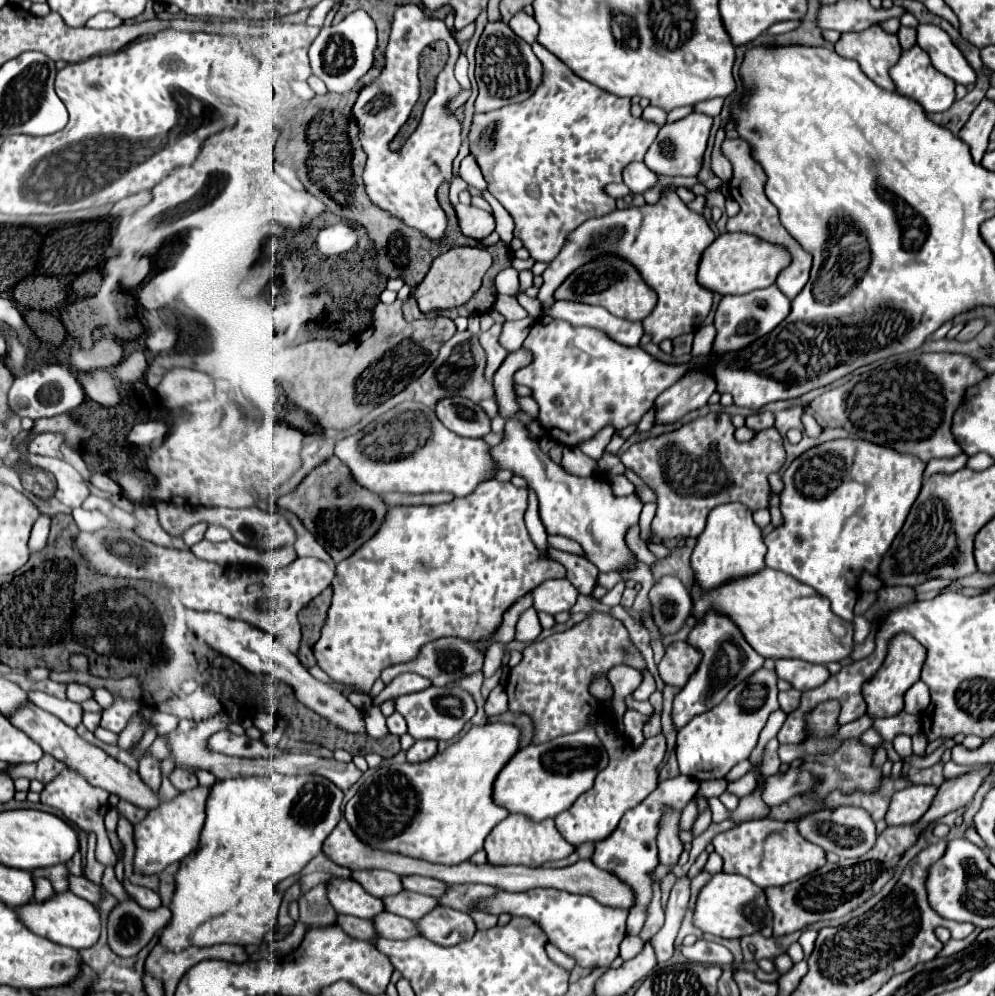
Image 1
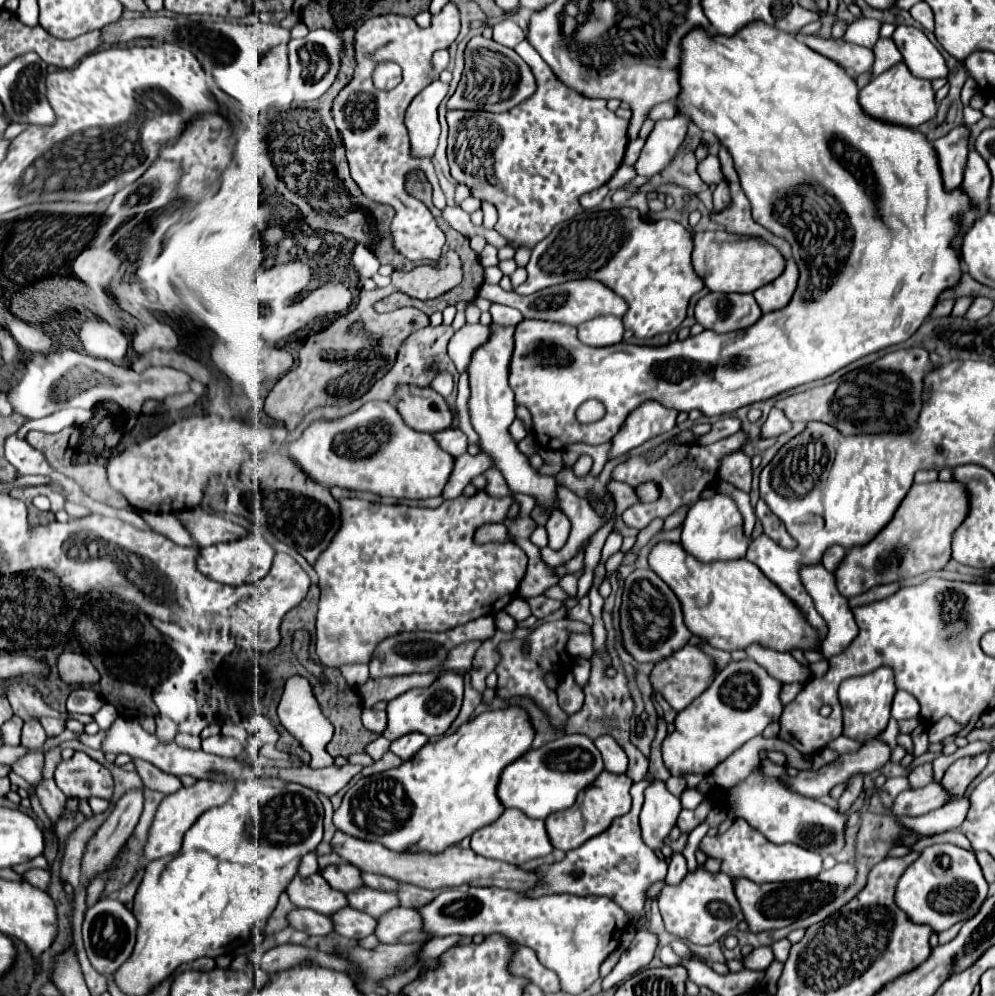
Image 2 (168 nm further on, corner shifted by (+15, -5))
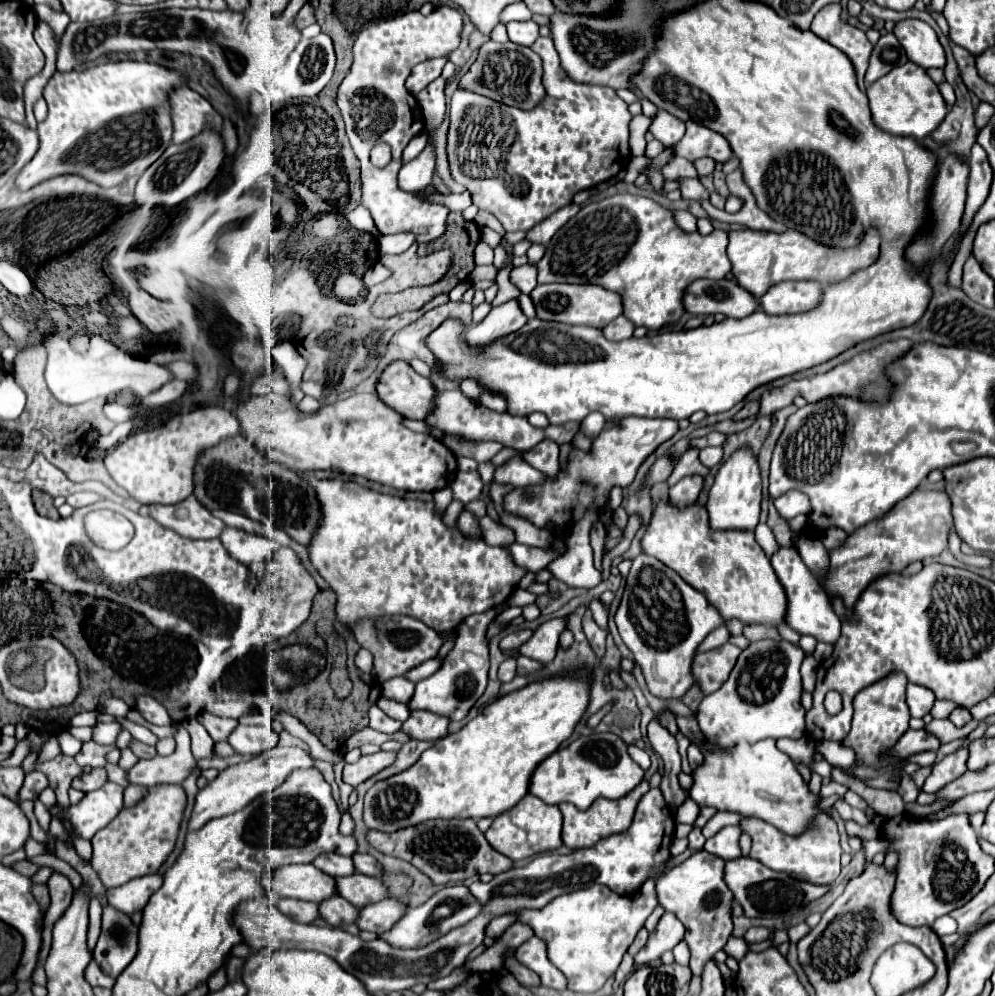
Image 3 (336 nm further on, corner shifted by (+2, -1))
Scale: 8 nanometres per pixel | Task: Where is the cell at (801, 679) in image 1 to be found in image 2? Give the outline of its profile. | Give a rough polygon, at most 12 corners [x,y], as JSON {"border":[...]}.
{"border":[[751,644],[747,656],[773,678],[805,682],[811,670],[789,652]]}

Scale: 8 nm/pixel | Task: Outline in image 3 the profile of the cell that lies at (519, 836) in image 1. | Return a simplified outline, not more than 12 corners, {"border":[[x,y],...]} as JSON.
{"border":[[526,794],[486,840],[516,862],[562,846],[560,808]]}

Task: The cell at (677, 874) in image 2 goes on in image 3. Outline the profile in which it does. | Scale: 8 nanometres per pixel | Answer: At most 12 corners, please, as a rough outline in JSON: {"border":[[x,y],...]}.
{"border":[[700,828],[688,834],[688,848],[698,852],[704,848],[706,838]]}

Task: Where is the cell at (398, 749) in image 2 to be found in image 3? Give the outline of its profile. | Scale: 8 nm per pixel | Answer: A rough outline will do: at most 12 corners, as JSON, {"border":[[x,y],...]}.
{"border":[[412,712],[402,724],[412,740],[436,742],[448,734],[448,720]]}

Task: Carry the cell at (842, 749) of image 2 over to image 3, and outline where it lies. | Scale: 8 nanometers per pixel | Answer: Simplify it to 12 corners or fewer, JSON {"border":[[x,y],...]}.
{"border":[[824,742],[816,748],[826,762],[840,768],[854,766],[856,754],[842,742]]}

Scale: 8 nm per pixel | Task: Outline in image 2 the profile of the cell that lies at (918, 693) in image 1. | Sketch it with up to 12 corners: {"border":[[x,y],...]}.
{"border":[[897,690],[891,716],[895,720],[917,718],[915,696]]}

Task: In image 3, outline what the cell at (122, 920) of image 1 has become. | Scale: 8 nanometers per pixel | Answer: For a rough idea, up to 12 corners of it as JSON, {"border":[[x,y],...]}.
{"border":[[106,904],[94,960],[116,978],[138,952],[130,914]]}

